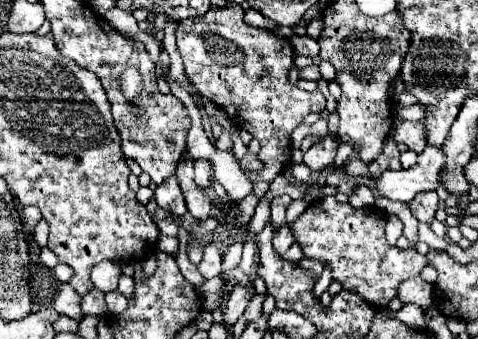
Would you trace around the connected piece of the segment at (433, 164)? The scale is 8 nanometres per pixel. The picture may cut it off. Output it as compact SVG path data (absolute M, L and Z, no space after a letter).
M427 147L419 155L417 165L401 171L387 171L379 179L373 179L373 183L385 197L409 203L417 193L437 191L441 187L439 171L443 163L445 163L443 149Z

